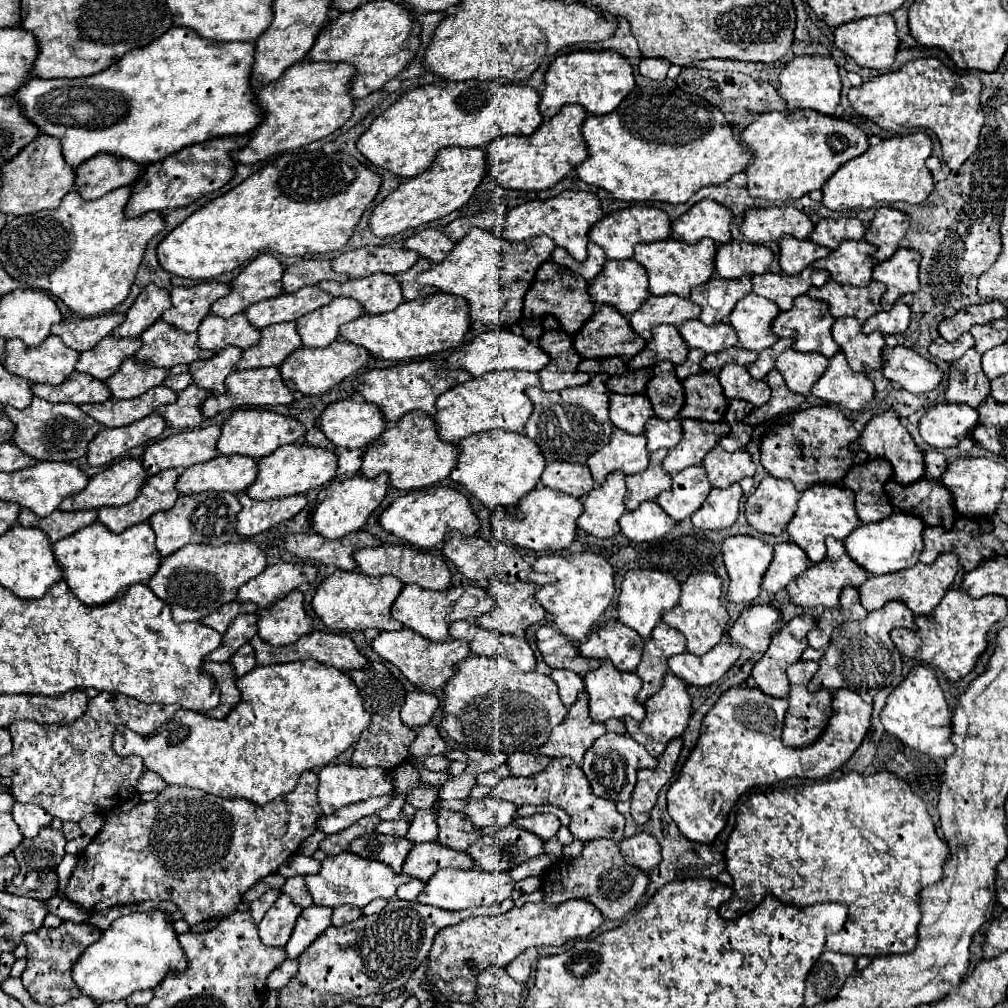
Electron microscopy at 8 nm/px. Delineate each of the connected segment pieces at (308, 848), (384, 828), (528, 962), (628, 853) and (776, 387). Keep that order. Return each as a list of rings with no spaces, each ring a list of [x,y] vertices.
[[[316,830],[302,843],[300,853],[305,856],[312,856],[325,837],[326,835],[322,831]]]
[[[381,821],[375,831],[377,833],[383,833],[383,835],[405,837],[407,835],[407,829],[409,829],[409,823],[407,821]]]
[[[527,949],[525,953],[521,953],[517,959],[513,959],[509,965],[507,965],[507,971],[509,975],[519,983],[519,985],[525,985],[527,979],[529,979],[529,973],[531,973],[531,967],[537,959],[537,949]]]
[[[637,833],[633,837],[627,837],[619,843],[623,857],[643,869],[645,873],[651,871],[661,861],[661,845],[657,845],[657,839],[649,833]]]
[[[773,369],[767,379],[765,379],[771,387],[771,399],[767,405],[759,407],[753,411],[753,417],[755,421],[765,421],[765,417],[777,417],[777,415],[783,415],[783,413],[789,413],[793,409],[799,409],[803,403],[805,403],[805,397],[803,395],[797,395],[793,391],[789,391],[789,387],[785,385],[781,373],[777,369]]]

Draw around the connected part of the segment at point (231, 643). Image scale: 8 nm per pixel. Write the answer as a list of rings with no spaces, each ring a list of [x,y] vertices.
[[[259,613],[253,615],[237,615],[235,621],[229,625],[227,633],[223,635],[223,643],[209,653],[209,661],[229,661],[231,655],[245,643],[249,643],[257,635],[257,621]]]

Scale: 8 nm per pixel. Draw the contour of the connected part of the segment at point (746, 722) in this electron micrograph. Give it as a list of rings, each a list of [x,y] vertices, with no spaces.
[[[745,685],[725,691],[719,697],[719,701],[711,707],[711,711],[703,719],[701,737],[699,737],[695,749],[691,751],[689,759],[685,761],[679,779],[667,791],[669,815],[687,839],[697,841],[697,843],[715,841],[715,837],[723,831],[723,827],[727,823],[727,815],[729,815],[731,807],[737,803],[737,799],[745,791],[749,791],[753,787],[775,785],[775,783],[791,779],[791,777],[823,779],[823,777],[831,775],[855,753],[855,749],[861,745],[861,741],[865,739],[865,733],[869,731],[869,725],[871,725],[869,723],[871,721],[871,705],[865,703],[859,697],[859,693],[855,693],[855,691],[837,689],[833,695],[833,715],[831,715],[825,731],[821,733],[821,737],[809,747],[791,749],[781,743],[781,725],[783,725],[785,709],[787,709],[785,697],[769,697],[769,695],[761,693],[761,689],[745,687]]]

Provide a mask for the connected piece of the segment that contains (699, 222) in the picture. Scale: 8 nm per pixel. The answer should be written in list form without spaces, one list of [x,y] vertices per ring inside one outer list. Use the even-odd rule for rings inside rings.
[[[703,199],[673,221],[673,239],[697,243],[699,239],[709,237],[715,243],[729,243],[733,217],[735,215],[727,207],[719,205],[717,201]]]

